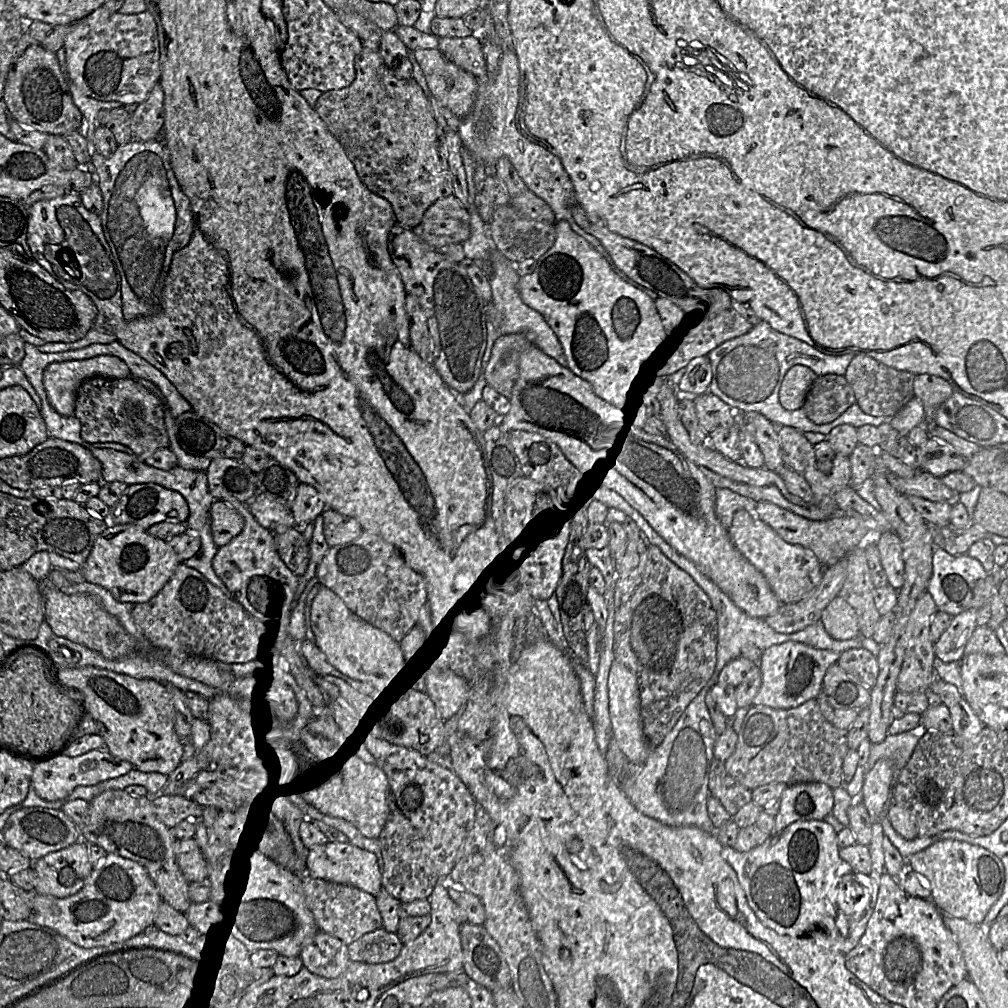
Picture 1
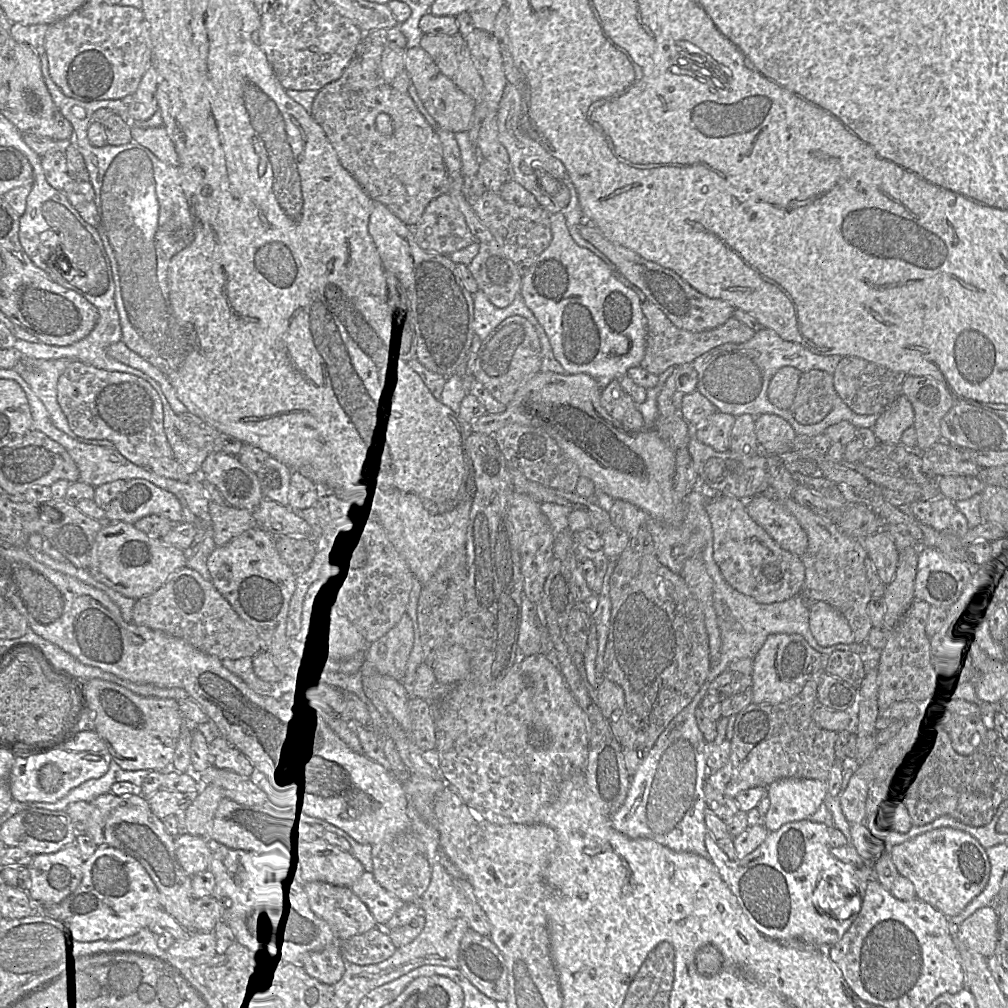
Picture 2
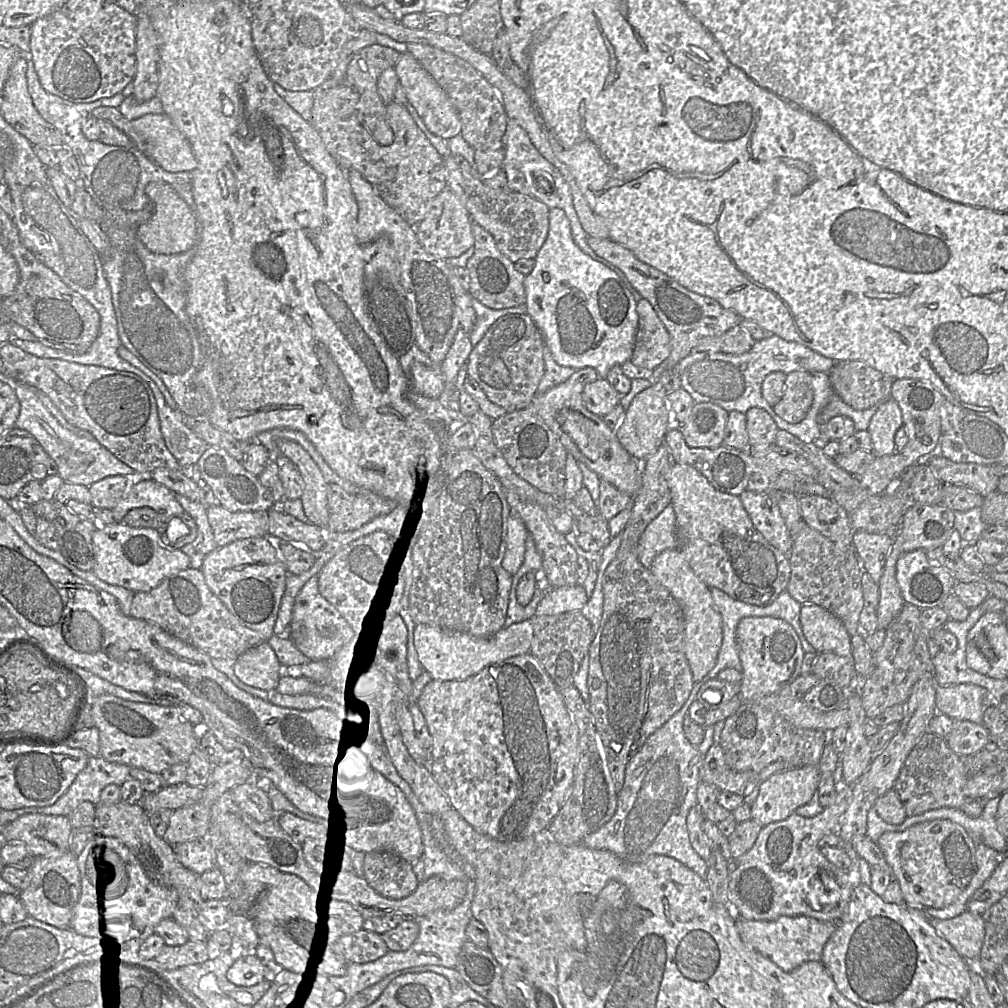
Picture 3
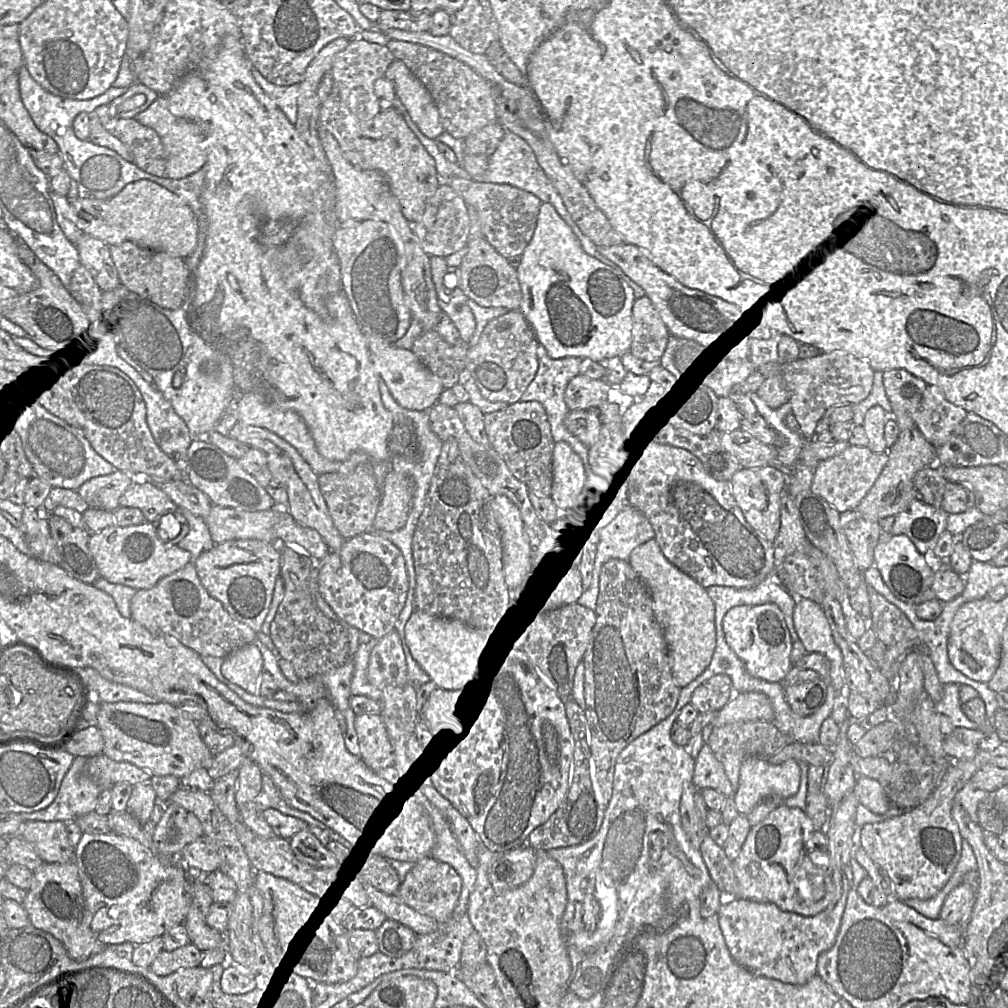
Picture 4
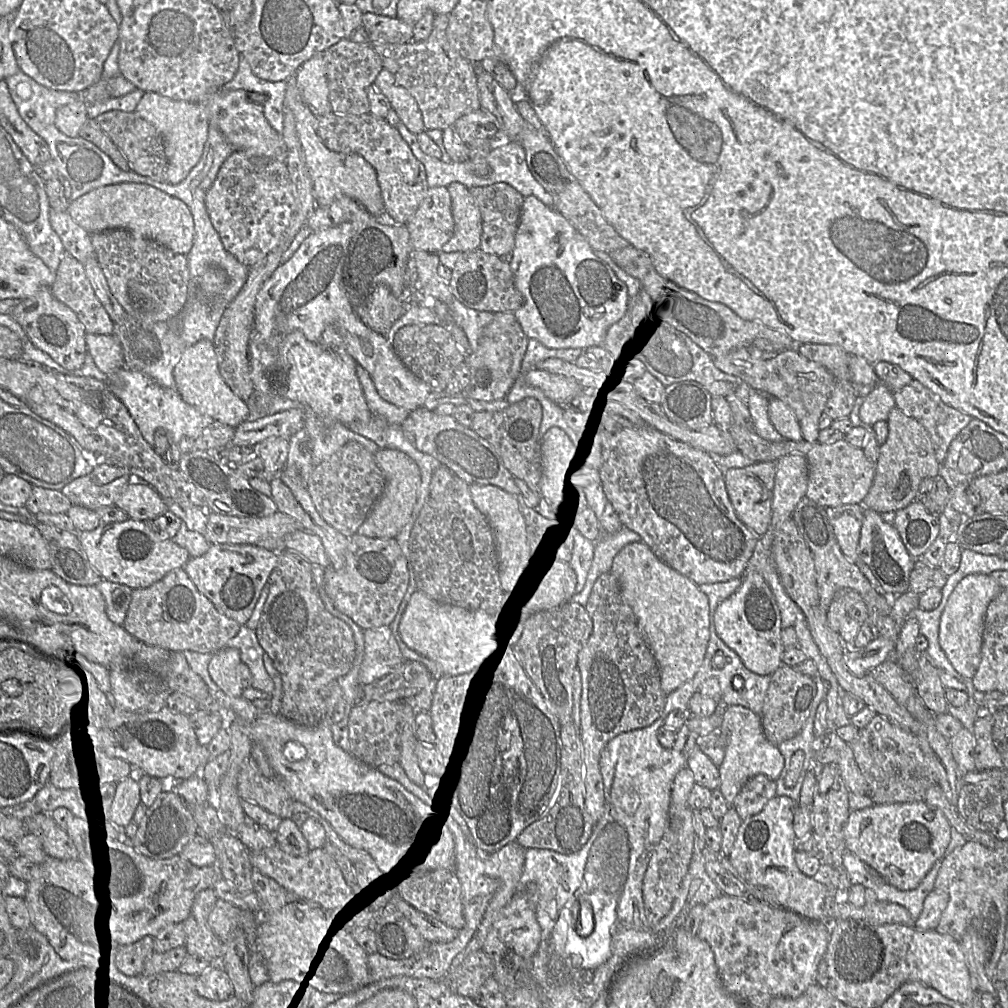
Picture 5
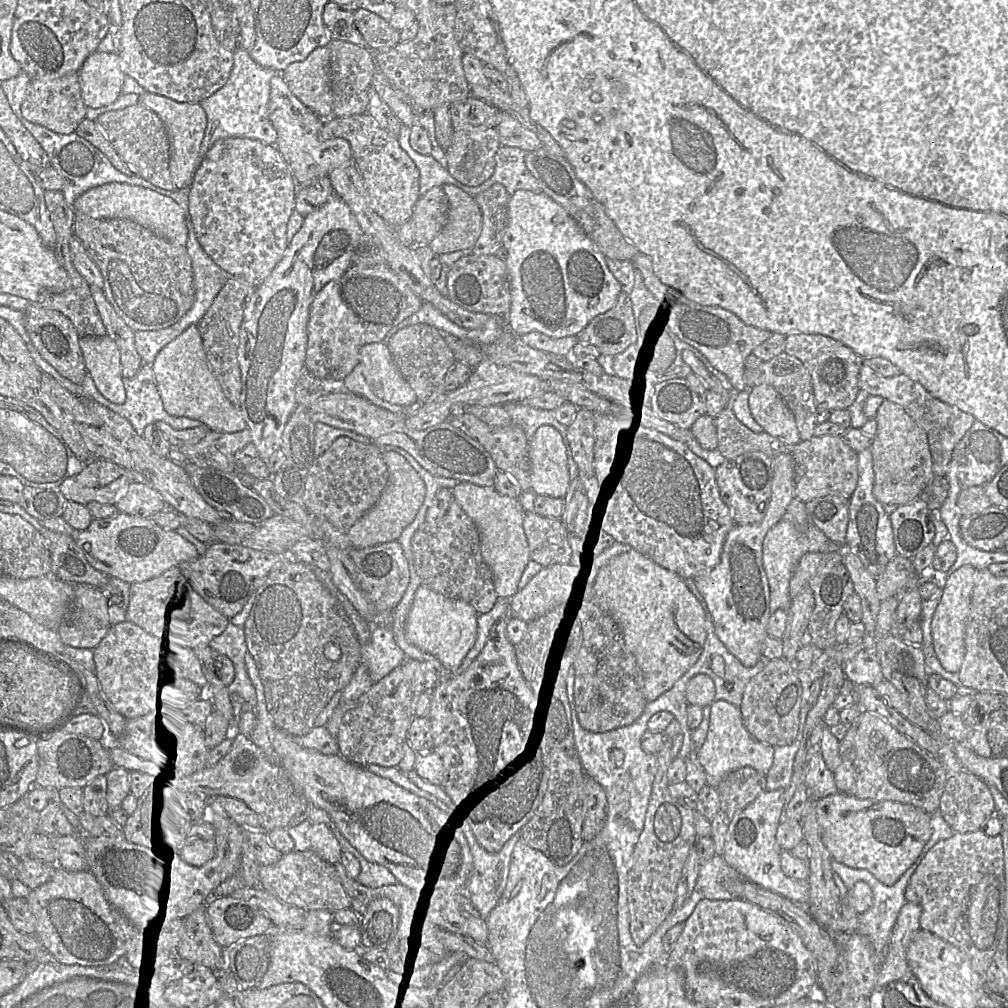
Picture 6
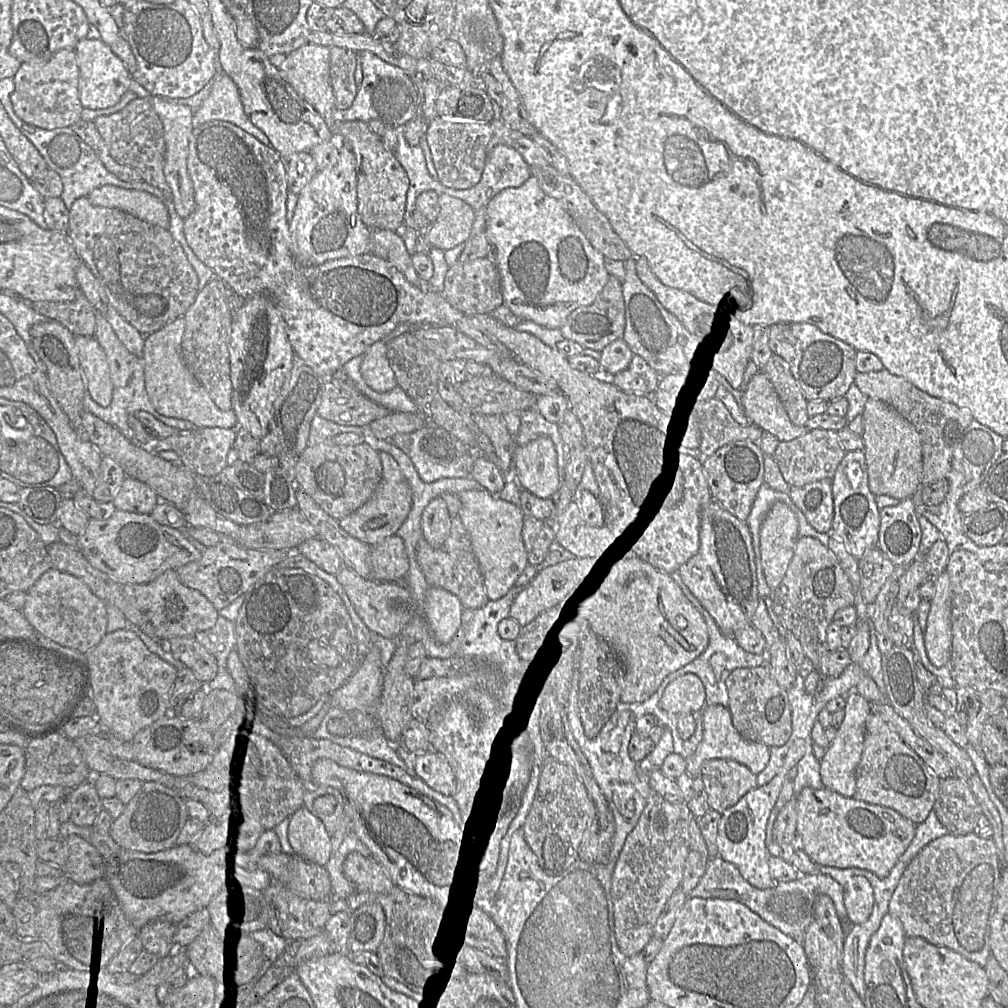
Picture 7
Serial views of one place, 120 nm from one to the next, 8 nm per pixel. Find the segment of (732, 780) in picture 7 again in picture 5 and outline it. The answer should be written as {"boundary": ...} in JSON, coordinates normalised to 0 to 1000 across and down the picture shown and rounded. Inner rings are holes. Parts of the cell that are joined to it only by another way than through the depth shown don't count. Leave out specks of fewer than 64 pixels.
{"boundary":[[[757,768],[749,769],[737,779],[725,801],[739,813],[754,807],[761,796],[771,790],[770,784],[770,775]]]}

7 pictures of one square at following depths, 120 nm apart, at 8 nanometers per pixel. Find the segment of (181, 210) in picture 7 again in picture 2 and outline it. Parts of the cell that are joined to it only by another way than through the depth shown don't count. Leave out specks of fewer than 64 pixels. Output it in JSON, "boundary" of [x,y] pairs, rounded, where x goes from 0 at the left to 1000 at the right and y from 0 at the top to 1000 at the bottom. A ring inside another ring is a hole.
{"boundary":[[[131,124],[130,134],[133,140],[148,148],[164,163],[178,165],[174,145],[163,125],[141,127]]]}

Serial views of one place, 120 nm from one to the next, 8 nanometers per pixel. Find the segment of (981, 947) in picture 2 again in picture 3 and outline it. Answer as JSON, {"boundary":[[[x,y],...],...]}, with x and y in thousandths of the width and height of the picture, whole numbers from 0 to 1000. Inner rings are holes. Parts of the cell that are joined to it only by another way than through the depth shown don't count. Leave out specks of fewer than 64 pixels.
{"boundary":[[[957,904],[943,912],[922,911],[922,915],[931,928],[937,931],[951,947],[962,956],[967,955],[977,928],[974,907]]]}

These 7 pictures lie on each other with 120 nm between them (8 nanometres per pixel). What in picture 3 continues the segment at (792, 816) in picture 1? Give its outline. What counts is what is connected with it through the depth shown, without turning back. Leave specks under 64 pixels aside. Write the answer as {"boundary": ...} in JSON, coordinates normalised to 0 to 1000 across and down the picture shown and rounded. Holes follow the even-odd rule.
{"boundary":[[[798,760],[769,767],[752,780],[752,789],[744,800],[745,811],[756,820],[781,813],[790,803],[805,795],[812,784],[814,768],[810,760]]]}

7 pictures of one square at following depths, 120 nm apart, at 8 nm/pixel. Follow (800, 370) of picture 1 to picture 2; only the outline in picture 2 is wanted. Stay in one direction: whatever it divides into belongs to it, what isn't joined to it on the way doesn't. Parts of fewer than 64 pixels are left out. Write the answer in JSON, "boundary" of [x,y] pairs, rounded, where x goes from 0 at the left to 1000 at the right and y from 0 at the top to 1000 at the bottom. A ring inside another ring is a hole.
{"boundary":[[[785,363],[774,365],[762,383],[762,395],[765,400],[775,406],[784,406],[795,371],[794,367]]]}

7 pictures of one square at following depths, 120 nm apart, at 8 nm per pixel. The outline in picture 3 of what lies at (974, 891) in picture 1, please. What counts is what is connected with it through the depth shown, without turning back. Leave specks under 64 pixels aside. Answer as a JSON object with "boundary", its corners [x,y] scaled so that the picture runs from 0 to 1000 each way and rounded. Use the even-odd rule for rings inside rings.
{"boundary":[[[926,813],[894,825],[879,825],[870,833],[878,853],[892,875],[896,896],[913,901],[937,901],[944,897],[969,864],[967,836],[950,817]]]}

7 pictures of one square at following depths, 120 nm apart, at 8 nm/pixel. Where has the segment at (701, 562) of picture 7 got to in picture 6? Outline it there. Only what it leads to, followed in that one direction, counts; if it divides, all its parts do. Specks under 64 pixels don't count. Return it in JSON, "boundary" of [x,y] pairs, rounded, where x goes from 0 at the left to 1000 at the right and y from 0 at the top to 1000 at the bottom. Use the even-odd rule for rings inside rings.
{"boundary":[[[774,450],[767,454],[766,489],[759,513],[749,521],[729,521],[719,535],[712,561],[702,569],[688,573],[705,608],[710,630],[739,662],[746,662],[756,654],[756,639],[762,631],[764,588],[756,560],[756,541],[761,528],[779,512],[789,494],[788,472],[785,450]]]}

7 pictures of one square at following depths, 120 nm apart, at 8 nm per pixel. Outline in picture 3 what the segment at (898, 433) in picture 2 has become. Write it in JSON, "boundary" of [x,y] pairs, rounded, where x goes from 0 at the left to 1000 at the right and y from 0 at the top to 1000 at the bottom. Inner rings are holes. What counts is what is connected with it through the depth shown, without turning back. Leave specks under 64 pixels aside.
{"boundary":[[[883,394],[873,401],[865,413],[860,428],[870,452],[888,448],[888,431],[896,423],[895,409],[891,400]]]}

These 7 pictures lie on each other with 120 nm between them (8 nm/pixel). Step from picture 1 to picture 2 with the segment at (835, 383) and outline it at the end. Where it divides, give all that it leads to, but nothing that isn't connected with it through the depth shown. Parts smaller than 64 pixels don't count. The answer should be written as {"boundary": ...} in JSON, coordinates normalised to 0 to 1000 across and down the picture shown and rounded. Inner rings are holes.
{"boundary":[[[804,367],[795,371],[788,398],[782,407],[794,421],[810,421],[824,408],[829,391],[826,371]]]}

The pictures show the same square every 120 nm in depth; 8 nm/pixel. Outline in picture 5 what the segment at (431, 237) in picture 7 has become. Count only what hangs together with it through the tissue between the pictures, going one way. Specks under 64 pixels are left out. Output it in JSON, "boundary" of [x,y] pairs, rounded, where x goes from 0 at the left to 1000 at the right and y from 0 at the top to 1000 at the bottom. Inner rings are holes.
{"boundary":[[[457,182],[444,186],[448,200],[450,232],[438,250],[466,250],[474,247],[478,235],[478,214],[465,188]]]}

